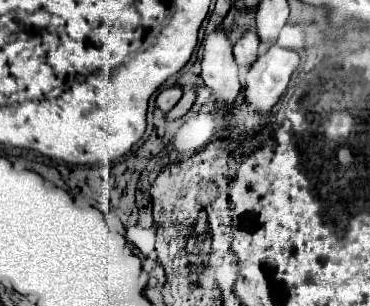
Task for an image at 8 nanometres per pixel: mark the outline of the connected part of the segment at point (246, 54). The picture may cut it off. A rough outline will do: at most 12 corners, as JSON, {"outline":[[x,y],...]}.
{"outline":[[254,29],[234,45],[236,63],[256,61],[258,43]]}

